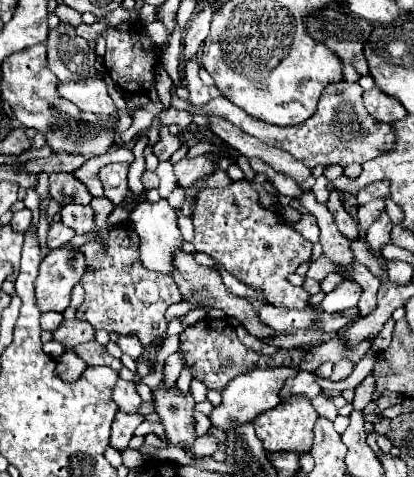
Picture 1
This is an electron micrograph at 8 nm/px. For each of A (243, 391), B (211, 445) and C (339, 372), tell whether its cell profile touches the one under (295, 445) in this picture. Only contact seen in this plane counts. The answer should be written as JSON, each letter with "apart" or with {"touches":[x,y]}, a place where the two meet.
{"A":{"touches":[266,410]},"B":"apart","C":"apart"}

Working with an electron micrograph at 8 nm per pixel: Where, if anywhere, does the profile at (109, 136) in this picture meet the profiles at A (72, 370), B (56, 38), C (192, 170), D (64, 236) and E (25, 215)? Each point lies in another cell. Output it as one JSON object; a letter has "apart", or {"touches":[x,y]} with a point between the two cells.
{"A":"apart","B":{"touches":[48,65]},"C":"apart","D":"apart","E":"apart"}

